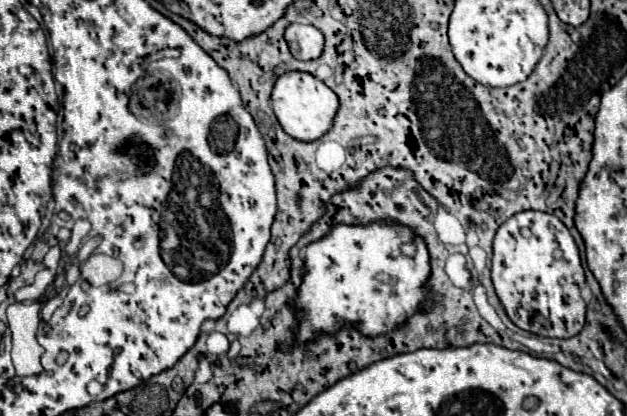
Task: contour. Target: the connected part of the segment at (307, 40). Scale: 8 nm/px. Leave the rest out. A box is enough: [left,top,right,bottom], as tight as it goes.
[286,23,324,61]

